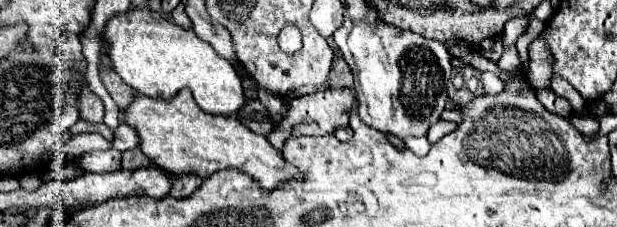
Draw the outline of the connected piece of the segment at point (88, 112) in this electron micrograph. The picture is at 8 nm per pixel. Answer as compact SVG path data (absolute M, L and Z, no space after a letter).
M77 74L77 80L81 82L81 118L87 122L103 122L103 102L93 92L89 92L87 82L81 74Z

